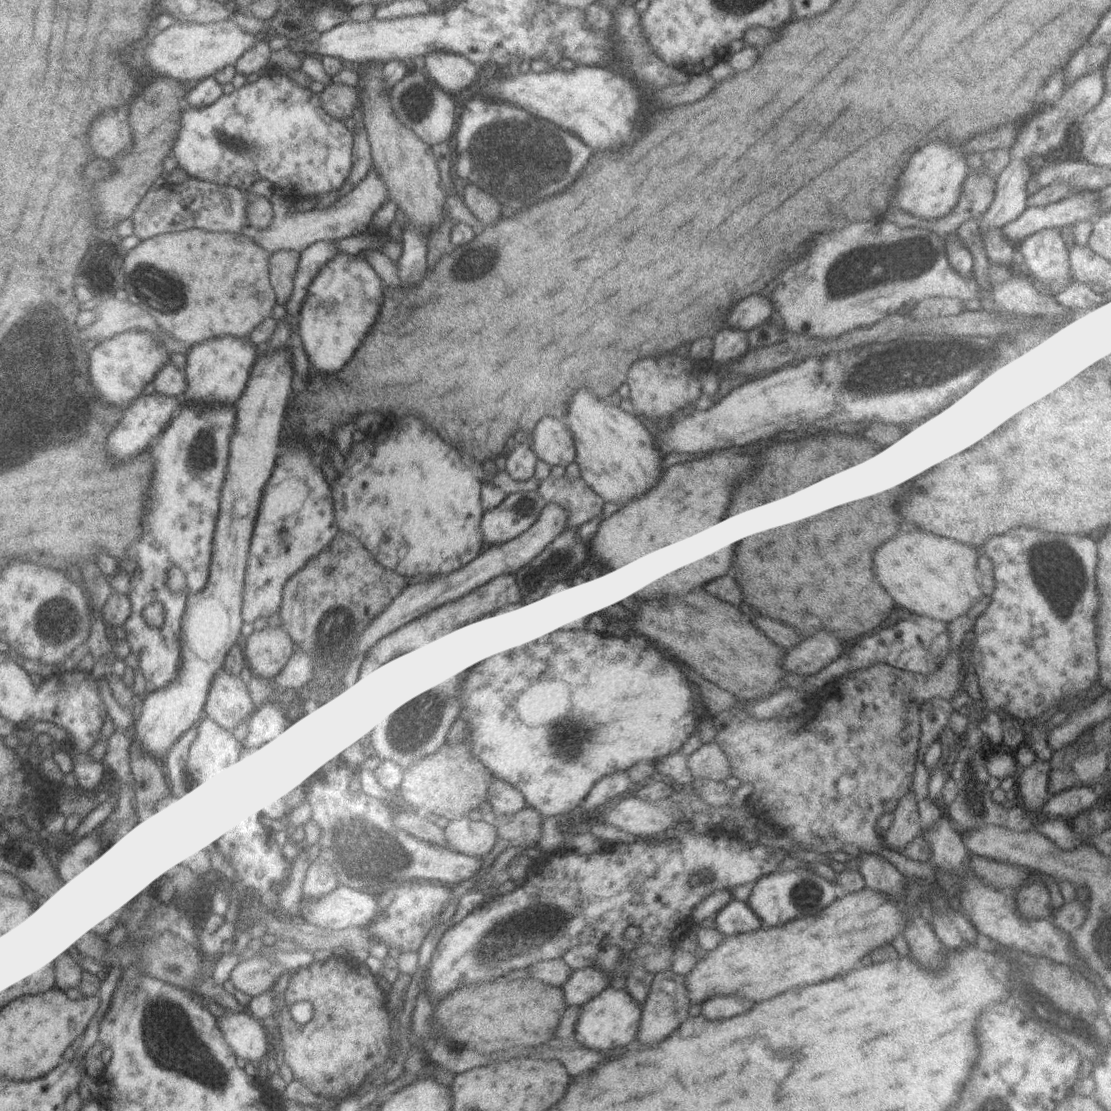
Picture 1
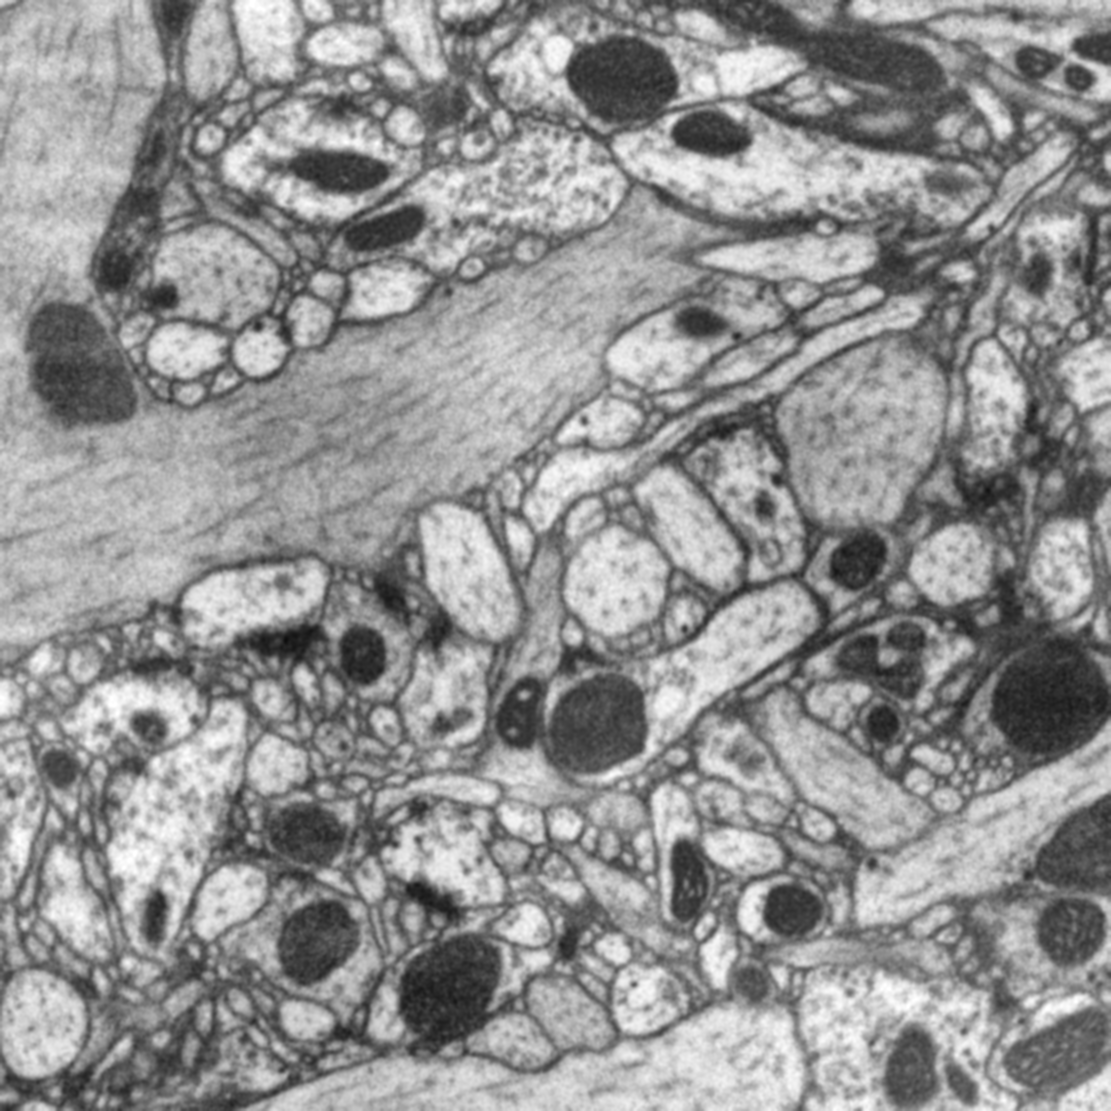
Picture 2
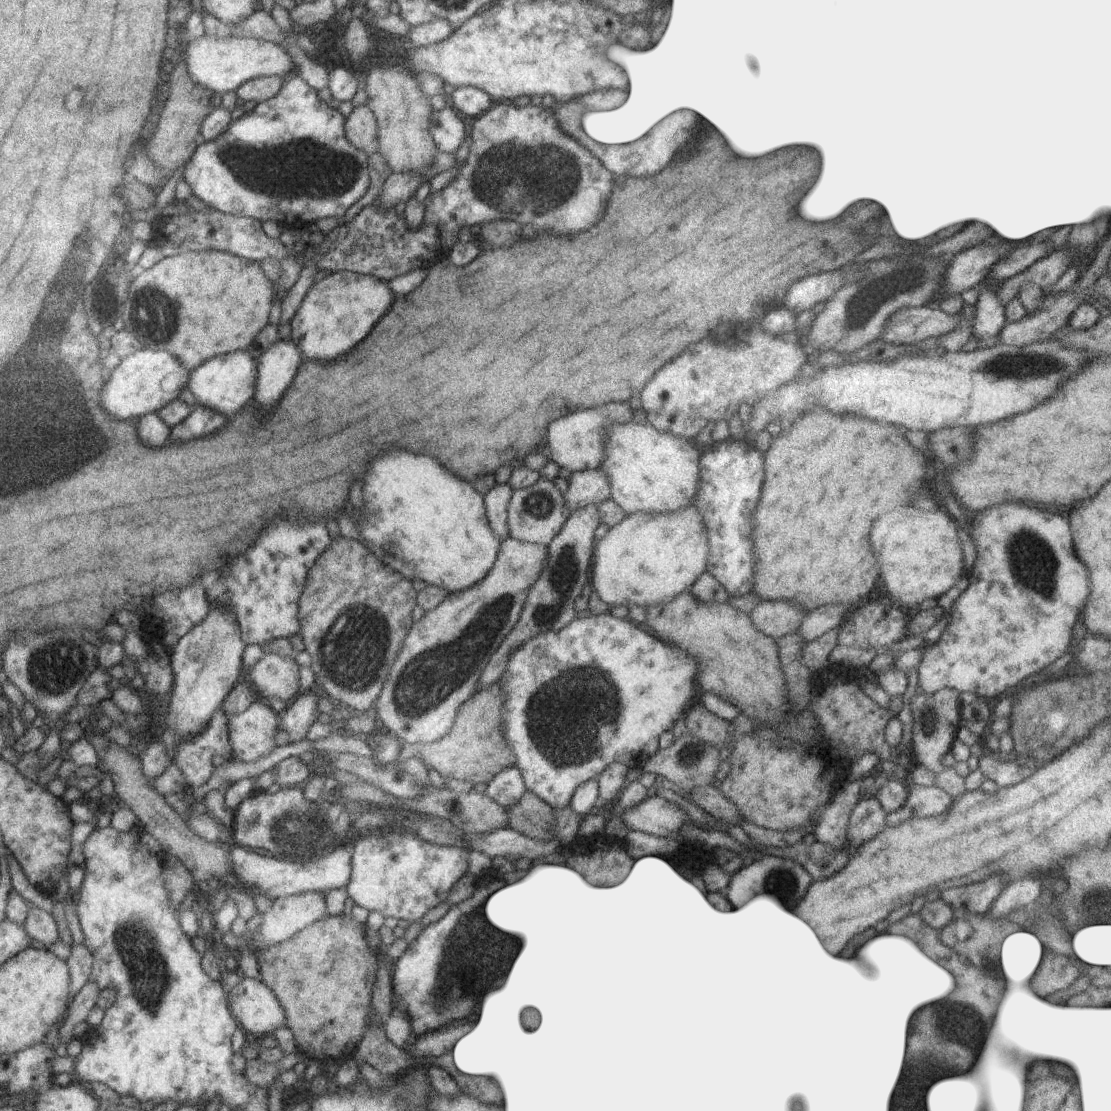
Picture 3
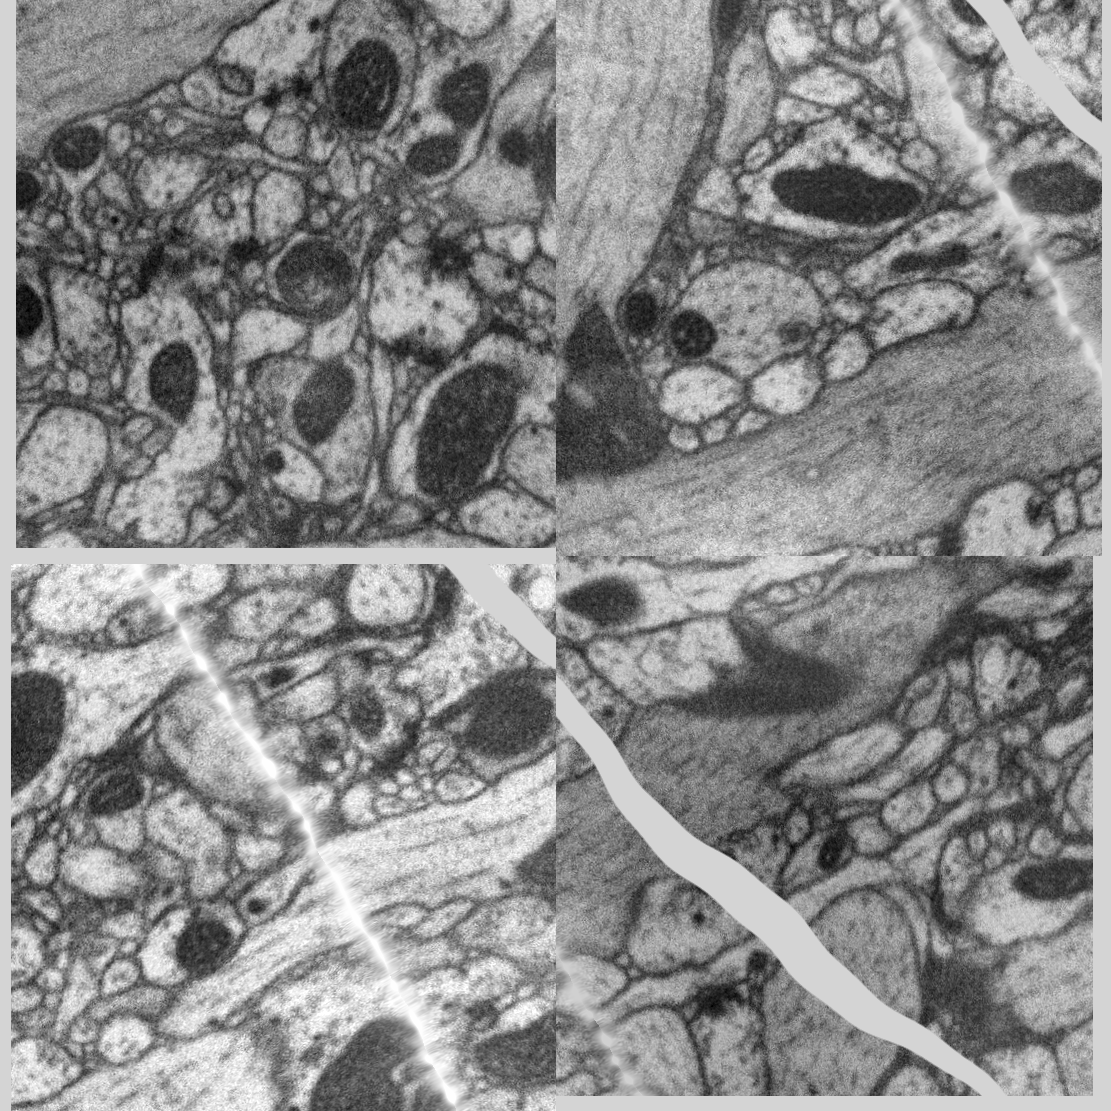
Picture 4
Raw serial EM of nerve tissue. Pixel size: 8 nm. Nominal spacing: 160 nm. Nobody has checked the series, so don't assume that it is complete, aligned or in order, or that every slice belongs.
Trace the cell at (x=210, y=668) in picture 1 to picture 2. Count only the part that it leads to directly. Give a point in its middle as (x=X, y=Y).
(x=311, y=321)

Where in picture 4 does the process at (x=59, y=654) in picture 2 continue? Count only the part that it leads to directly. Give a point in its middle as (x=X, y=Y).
(x=78, y=157)

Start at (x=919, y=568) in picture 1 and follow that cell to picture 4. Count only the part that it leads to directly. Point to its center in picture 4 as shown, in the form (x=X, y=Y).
(x=387, y=585)

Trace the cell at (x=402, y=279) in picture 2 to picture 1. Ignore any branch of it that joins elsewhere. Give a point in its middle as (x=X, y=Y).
(x=343, y=302)

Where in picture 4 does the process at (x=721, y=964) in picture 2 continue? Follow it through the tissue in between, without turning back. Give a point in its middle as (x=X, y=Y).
(x=126, y=1037)

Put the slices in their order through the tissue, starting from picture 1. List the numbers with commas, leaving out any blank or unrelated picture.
1, 3, 4, 2

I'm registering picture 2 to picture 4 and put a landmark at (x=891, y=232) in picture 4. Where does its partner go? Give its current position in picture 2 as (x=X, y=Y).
(x=352, y=205)

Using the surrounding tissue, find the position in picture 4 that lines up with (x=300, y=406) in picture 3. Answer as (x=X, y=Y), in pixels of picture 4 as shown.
(x=854, y=415)

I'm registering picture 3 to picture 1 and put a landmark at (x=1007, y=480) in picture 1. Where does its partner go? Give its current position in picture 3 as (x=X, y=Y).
(x=986, y=456)

